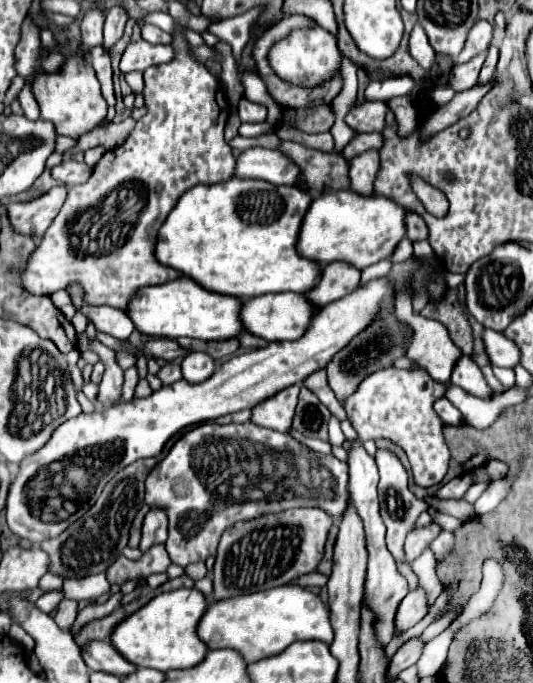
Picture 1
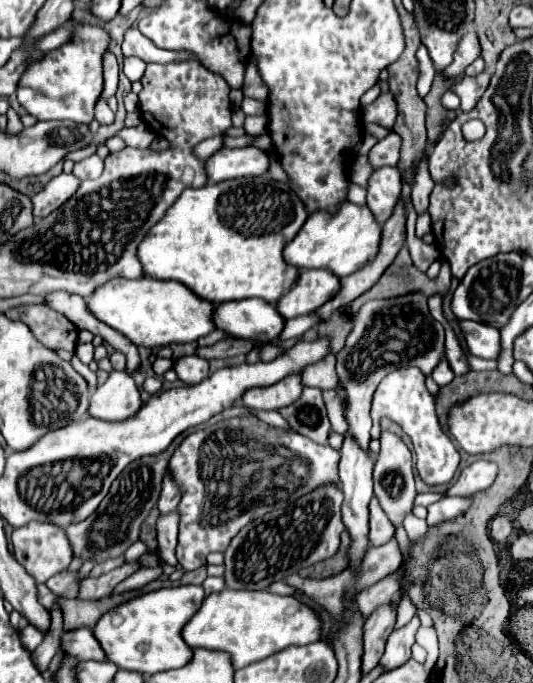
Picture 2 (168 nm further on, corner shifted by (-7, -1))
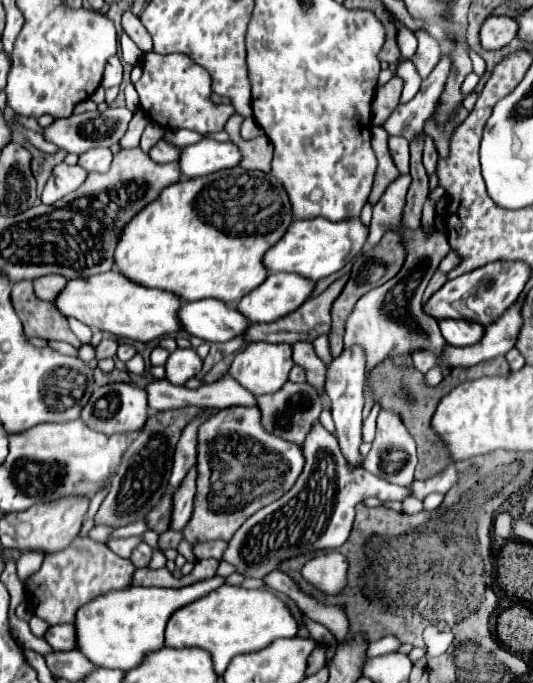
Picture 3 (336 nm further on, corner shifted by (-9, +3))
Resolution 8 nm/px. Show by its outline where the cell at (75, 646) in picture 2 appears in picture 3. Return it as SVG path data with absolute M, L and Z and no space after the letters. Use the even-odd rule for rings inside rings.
M73 624L49 626L43 638L47 640L47 644L53 650L75 650L75 628L73 628Z

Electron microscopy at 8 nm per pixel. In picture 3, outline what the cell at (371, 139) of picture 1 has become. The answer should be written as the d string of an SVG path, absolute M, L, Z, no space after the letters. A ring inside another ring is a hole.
M391 136L389 150L391 150L393 162L399 168L399 172L407 174L409 172L409 142L403 140L403 136Z

